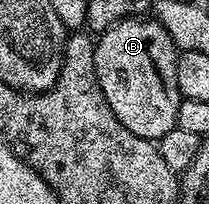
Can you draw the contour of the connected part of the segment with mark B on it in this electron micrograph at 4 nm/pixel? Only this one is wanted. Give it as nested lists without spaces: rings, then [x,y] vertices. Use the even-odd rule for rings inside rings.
[[[130,17],[98,34],[95,70],[99,86],[113,115],[117,115],[133,135],[158,142],[176,128],[181,100],[177,81],[180,52],[173,39],[169,39],[169,31],[154,19]]]

